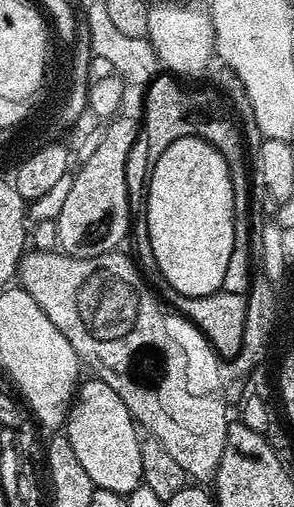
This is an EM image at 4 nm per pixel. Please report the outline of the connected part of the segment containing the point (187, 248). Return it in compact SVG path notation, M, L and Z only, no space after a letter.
M202 135L182 136L177 138L162 154L157 158L155 164L150 165L151 181L147 184L147 237L153 250L155 267L158 275L163 275L167 279L167 284L172 288L172 293L180 296L212 296L223 287L225 270L229 266L229 254L235 249L235 211L233 210L233 182L229 178L229 166L225 158L220 154L215 145L203 139Z

